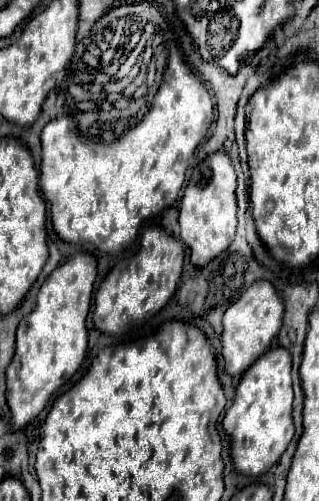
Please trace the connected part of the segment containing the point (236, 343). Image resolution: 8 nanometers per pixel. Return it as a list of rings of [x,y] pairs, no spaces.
[[[267,280],[255,282],[249,286],[241,298],[227,308],[223,314],[223,332],[221,332],[221,356],[225,362],[225,372],[229,376],[241,376],[269,346],[277,336],[283,320],[283,300]]]

